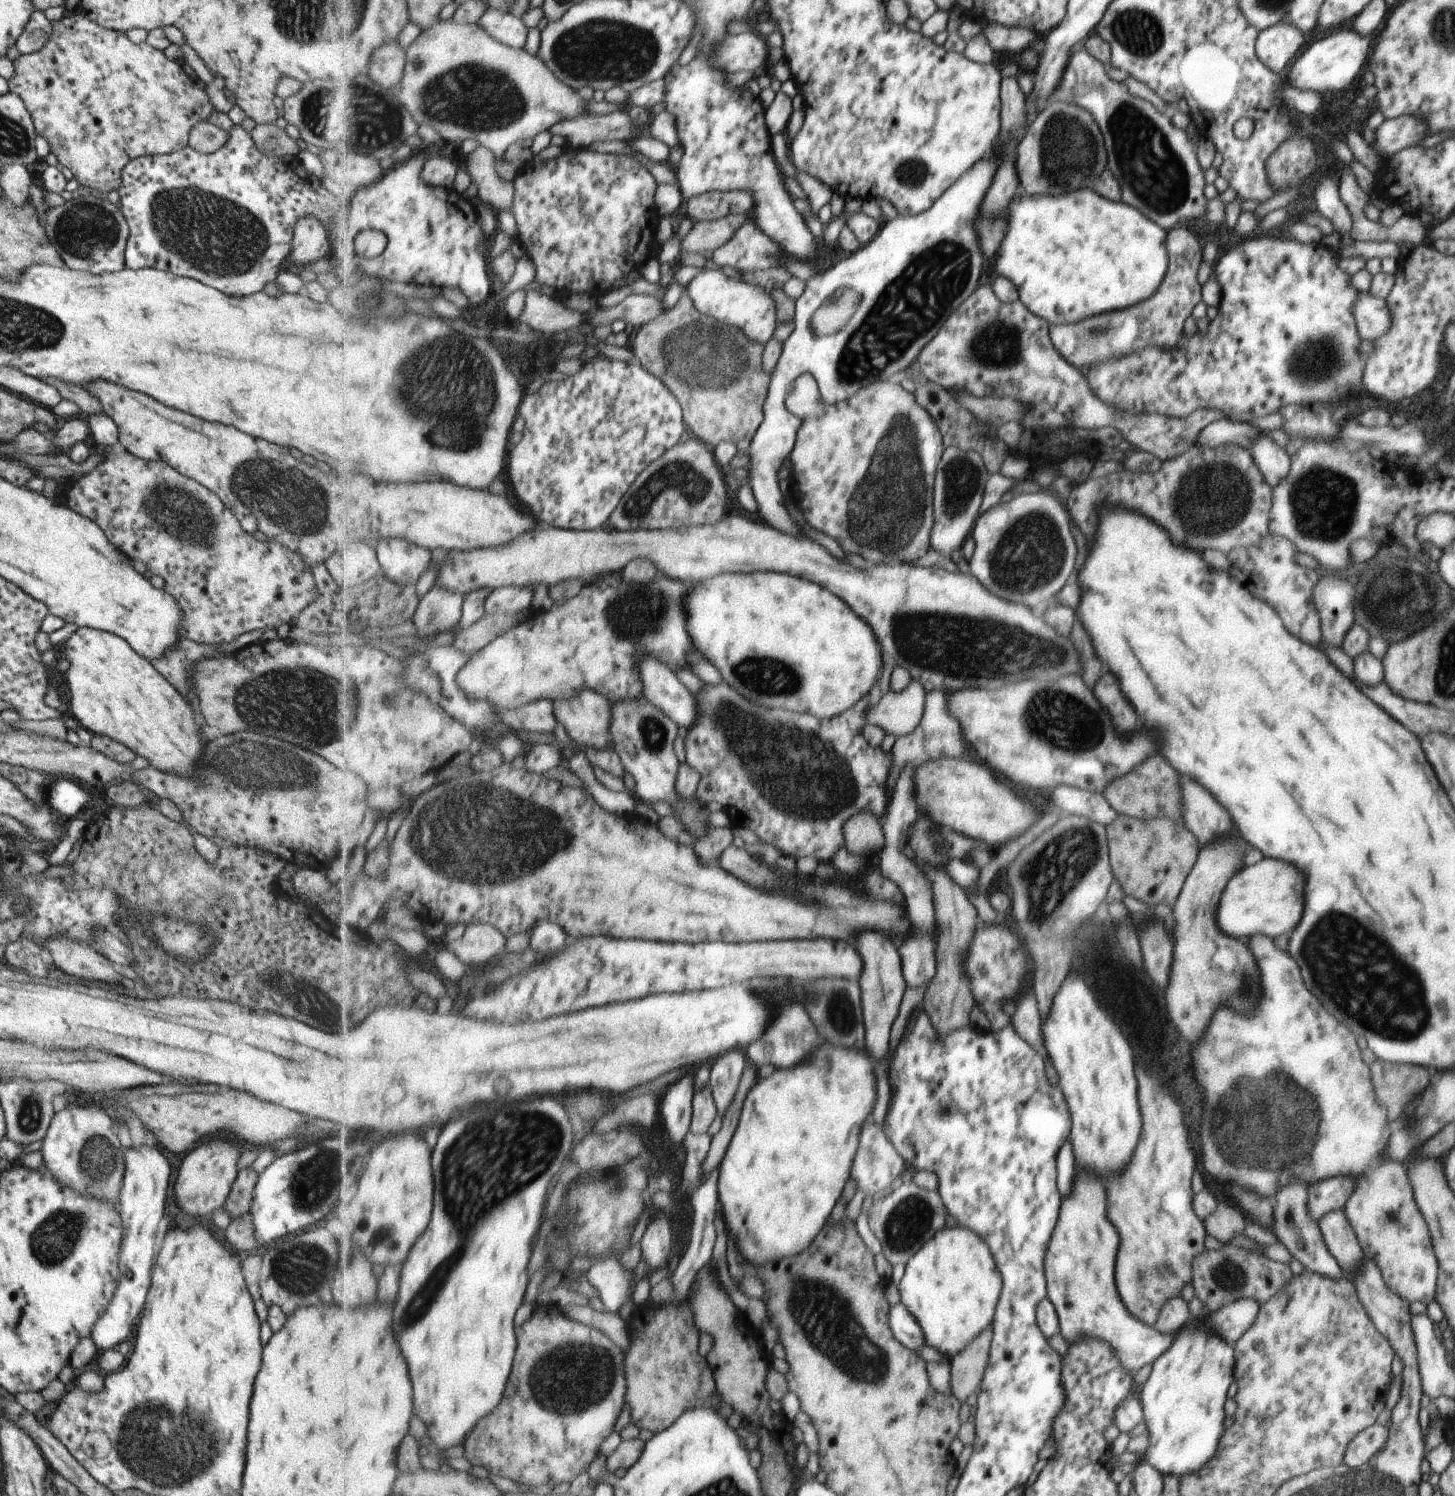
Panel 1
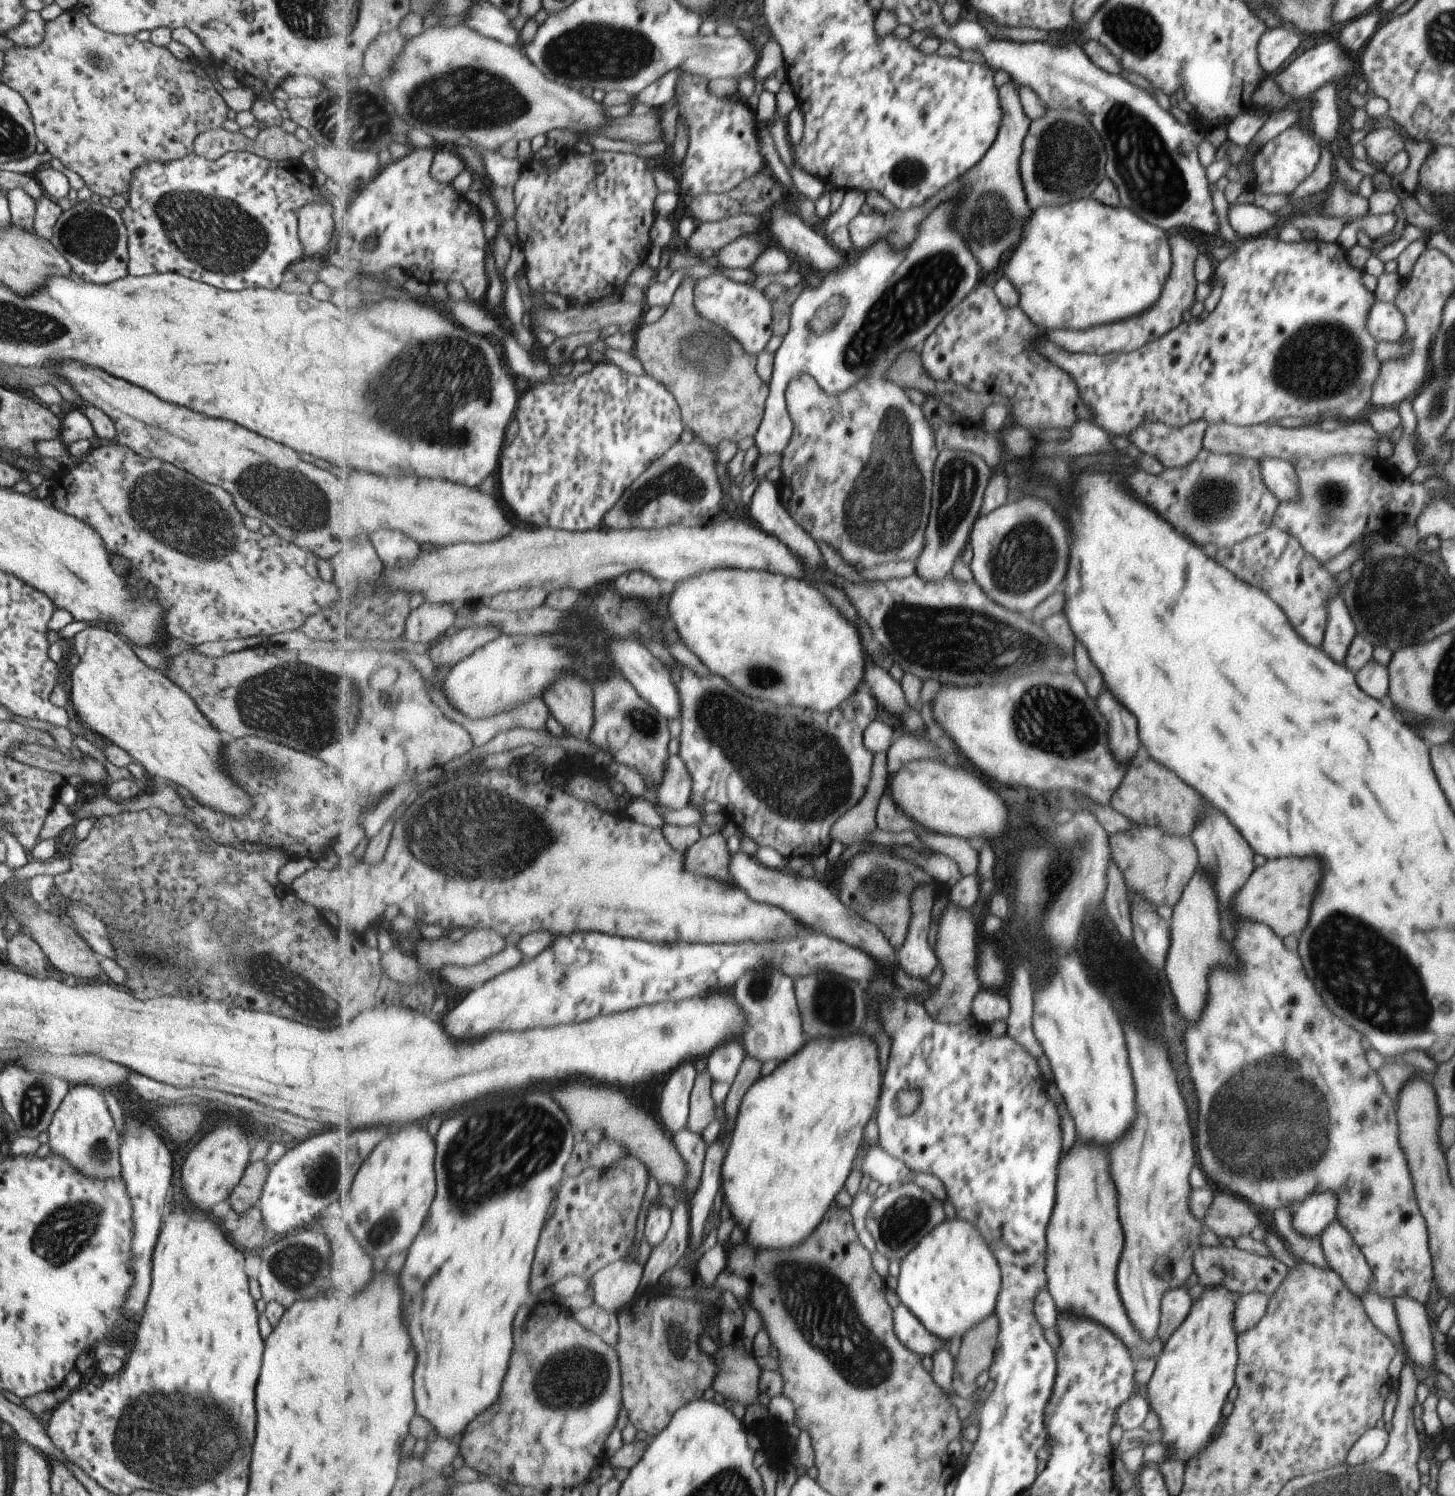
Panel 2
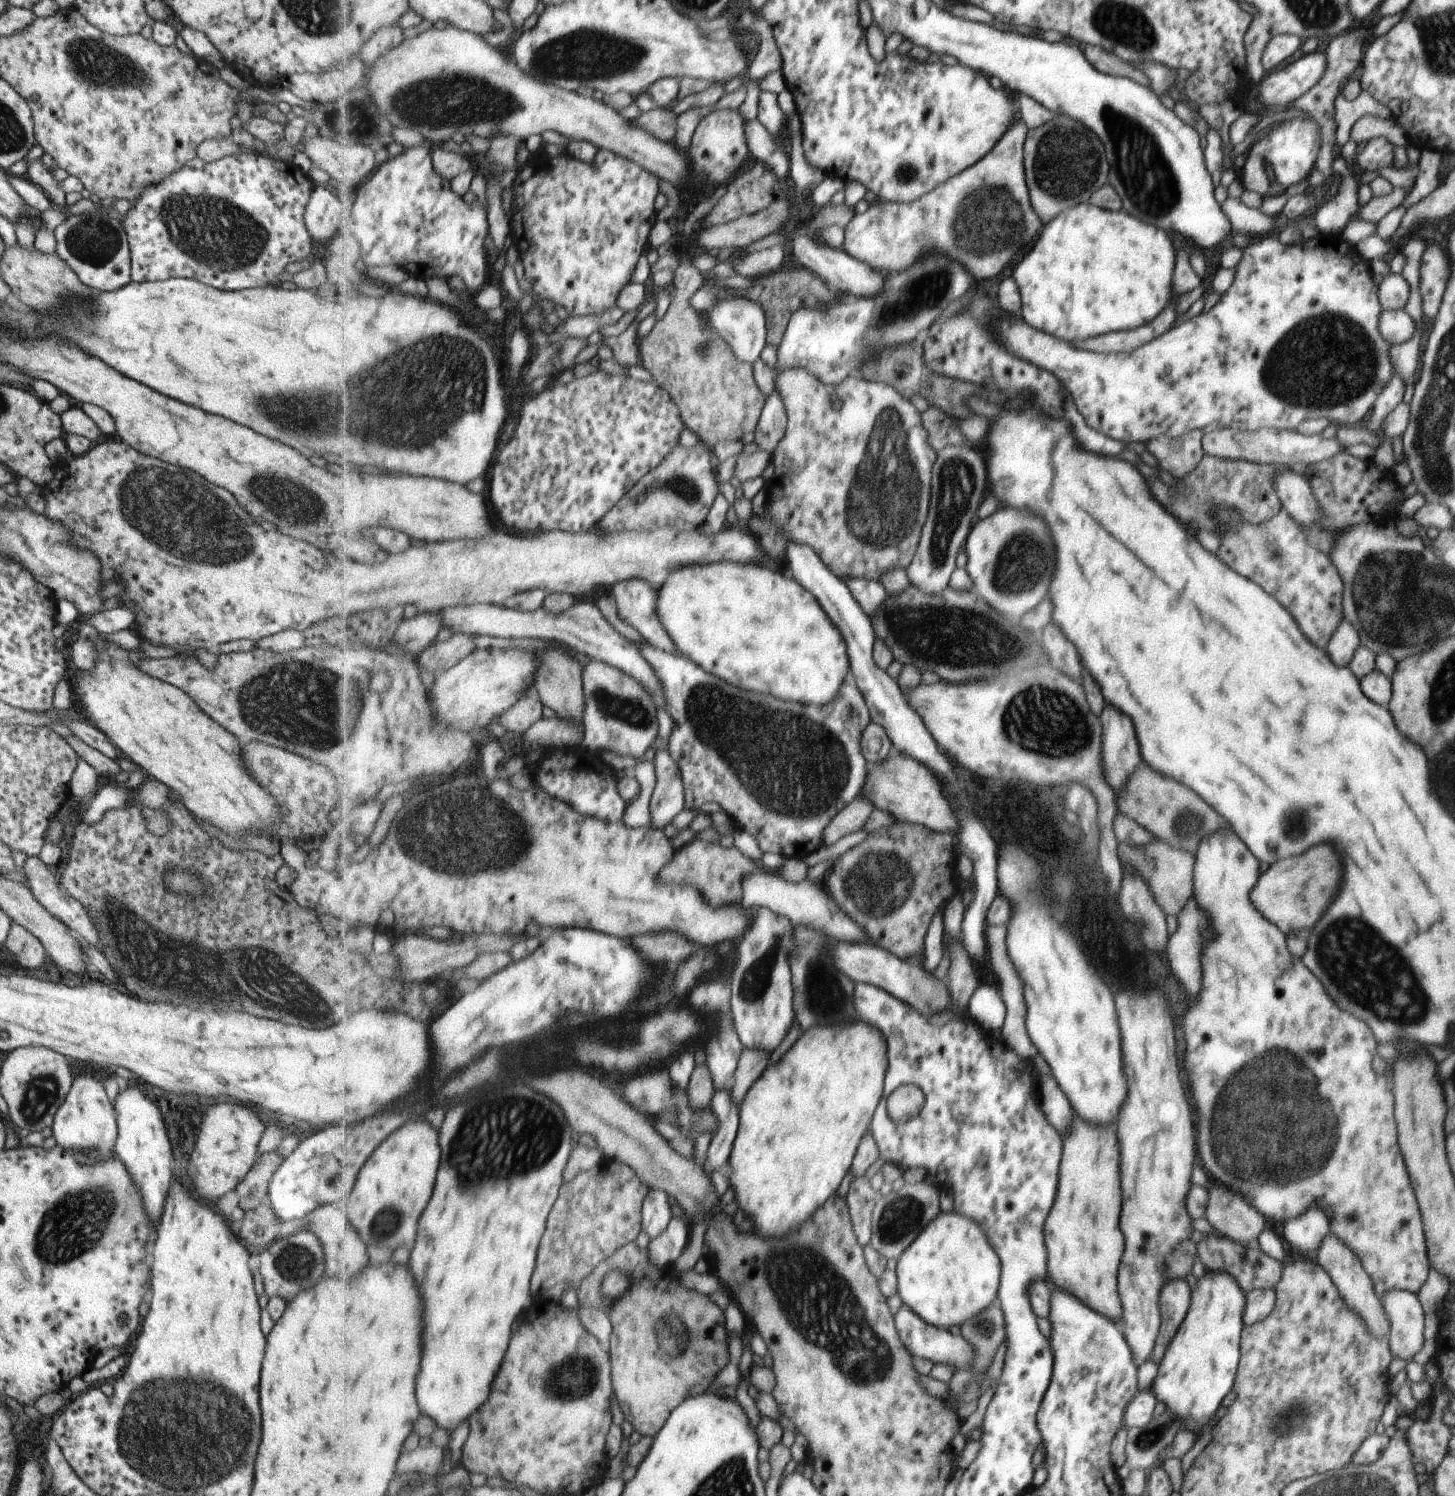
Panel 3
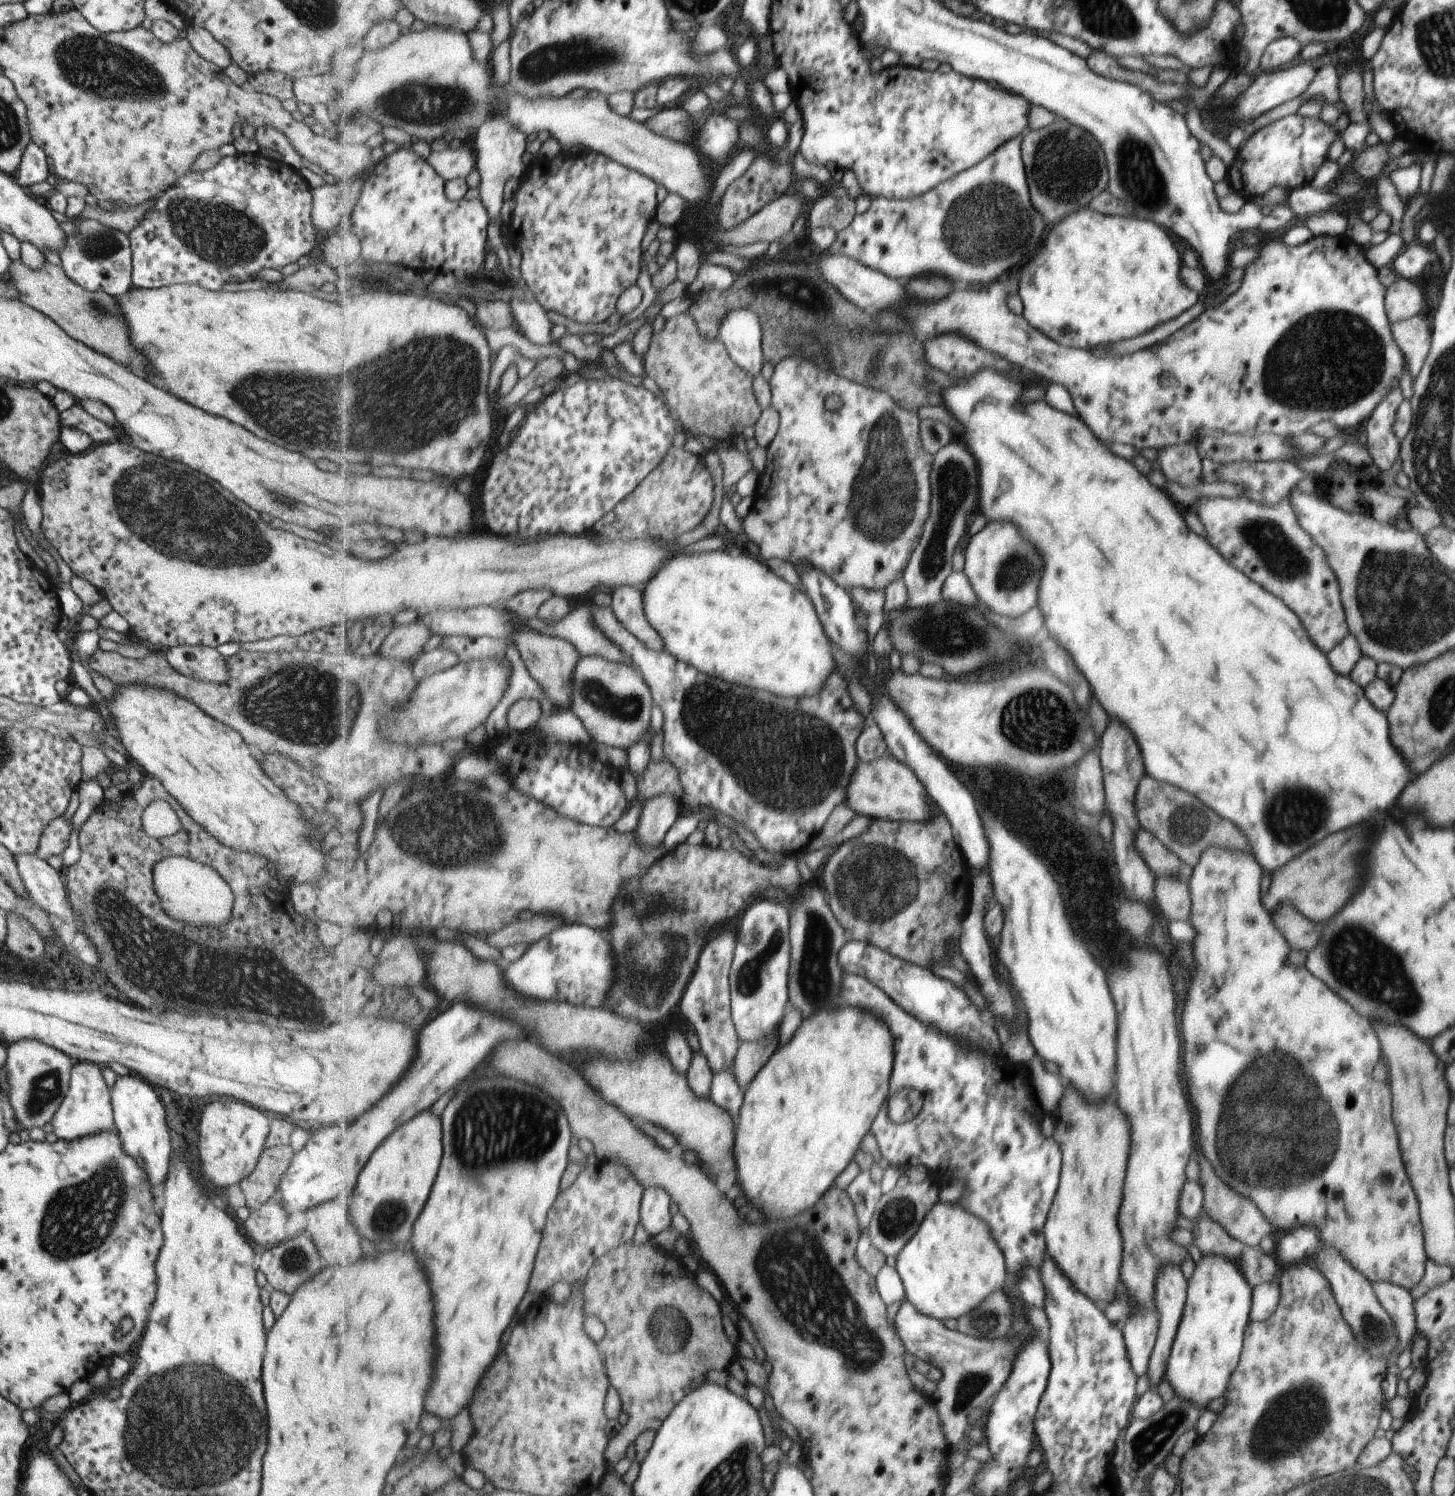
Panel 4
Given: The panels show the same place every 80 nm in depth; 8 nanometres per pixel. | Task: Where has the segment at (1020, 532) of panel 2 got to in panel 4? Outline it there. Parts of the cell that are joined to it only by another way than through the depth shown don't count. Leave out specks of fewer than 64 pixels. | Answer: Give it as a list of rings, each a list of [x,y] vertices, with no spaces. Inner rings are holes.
[[[996,522],[972,537],[967,547],[965,572],[971,578],[980,602],[1008,619],[1018,619],[1018,616],[1022,617],[1024,612],[1036,606],[1042,560],[1034,546],[1020,538],[1014,524]]]

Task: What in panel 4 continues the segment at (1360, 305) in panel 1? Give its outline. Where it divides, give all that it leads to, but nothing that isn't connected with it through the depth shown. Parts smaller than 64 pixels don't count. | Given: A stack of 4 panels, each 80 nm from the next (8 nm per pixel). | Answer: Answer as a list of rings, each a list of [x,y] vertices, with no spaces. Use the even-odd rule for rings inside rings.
[[[1416,315],[1399,323],[1391,323],[1391,331],[1395,343],[1402,349],[1403,356],[1407,357],[1412,382],[1415,384],[1431,350],[1432,327],[1422,315]]]

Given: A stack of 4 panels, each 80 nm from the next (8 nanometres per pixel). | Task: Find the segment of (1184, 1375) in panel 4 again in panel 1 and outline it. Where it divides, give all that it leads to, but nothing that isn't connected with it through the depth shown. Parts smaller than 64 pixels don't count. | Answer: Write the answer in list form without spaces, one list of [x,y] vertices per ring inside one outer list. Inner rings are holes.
[[[1206,1312],[1200,1313],[1184,1325],[1175,1334],[1171,1347],[1153,1362],[1153,1367],[1146,1382],[1141,1385],[1143,1405],[1147,1419],[1147,1431],[1150,1436],[1150,1447],[1142,1455],[1154,1468],[1164,1475],[1181,1478],[1191,1472],[1200,1470],[1218,1450],[1220,1436],[1224,1432],[1224,1402],[1226,1392],[1234,1380],[1234,1349],[1218,1332],[1207,1327]]]

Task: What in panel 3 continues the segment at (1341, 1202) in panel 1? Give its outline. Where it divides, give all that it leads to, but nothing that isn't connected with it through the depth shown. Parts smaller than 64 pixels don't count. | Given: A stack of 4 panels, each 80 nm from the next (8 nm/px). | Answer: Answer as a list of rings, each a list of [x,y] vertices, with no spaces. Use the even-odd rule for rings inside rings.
[[[1314,1206],[1304,1214],[1286,1221],[1282,1236],[1290,1250],[1304,1255],[1310,1252],[1316,1254],[1329,1234],[1330,1227],[1328,1214],[1322,1208]]]

